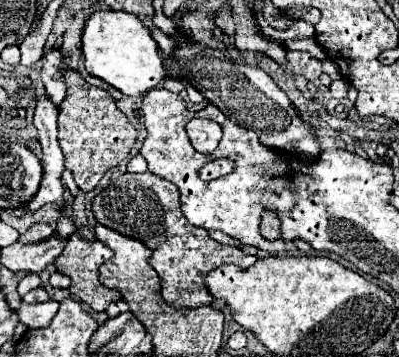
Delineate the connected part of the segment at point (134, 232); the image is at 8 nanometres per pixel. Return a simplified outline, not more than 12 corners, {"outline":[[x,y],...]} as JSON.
{"outline":[[124,173],[96,221],[152,249],[162,297],[214,301],[206,275],[258,257],[186,221],[174,183]]}

